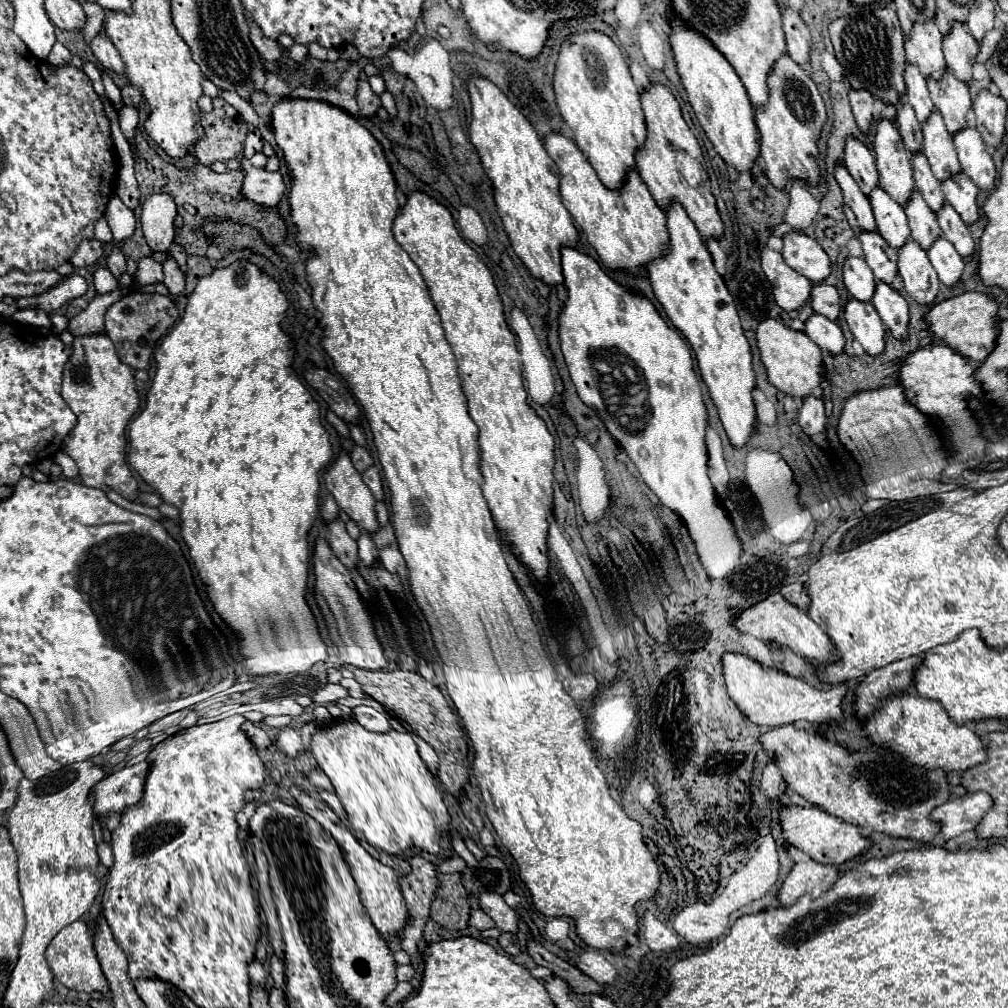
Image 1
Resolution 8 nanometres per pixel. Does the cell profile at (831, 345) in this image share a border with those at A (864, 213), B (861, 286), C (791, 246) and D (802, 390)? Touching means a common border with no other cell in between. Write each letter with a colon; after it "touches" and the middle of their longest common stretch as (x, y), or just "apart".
A: apart
B: apart
C: apart
D: touches (814, 342)

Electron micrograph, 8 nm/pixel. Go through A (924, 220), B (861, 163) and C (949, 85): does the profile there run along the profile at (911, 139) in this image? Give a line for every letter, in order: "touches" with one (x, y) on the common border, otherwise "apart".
A: apart
B: apart
C: apart

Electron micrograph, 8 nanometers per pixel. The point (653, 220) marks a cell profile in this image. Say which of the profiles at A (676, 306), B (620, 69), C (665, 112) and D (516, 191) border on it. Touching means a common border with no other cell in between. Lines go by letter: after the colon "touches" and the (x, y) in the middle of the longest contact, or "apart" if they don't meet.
A: touches (669, 241)
B: touches (596, 171)
C: touches (650, 192)
D: touches (559, 186)

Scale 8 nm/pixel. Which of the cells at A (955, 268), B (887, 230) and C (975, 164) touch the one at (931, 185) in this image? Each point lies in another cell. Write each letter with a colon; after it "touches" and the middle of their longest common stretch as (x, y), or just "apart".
A: apart
B: apart
C: apart

